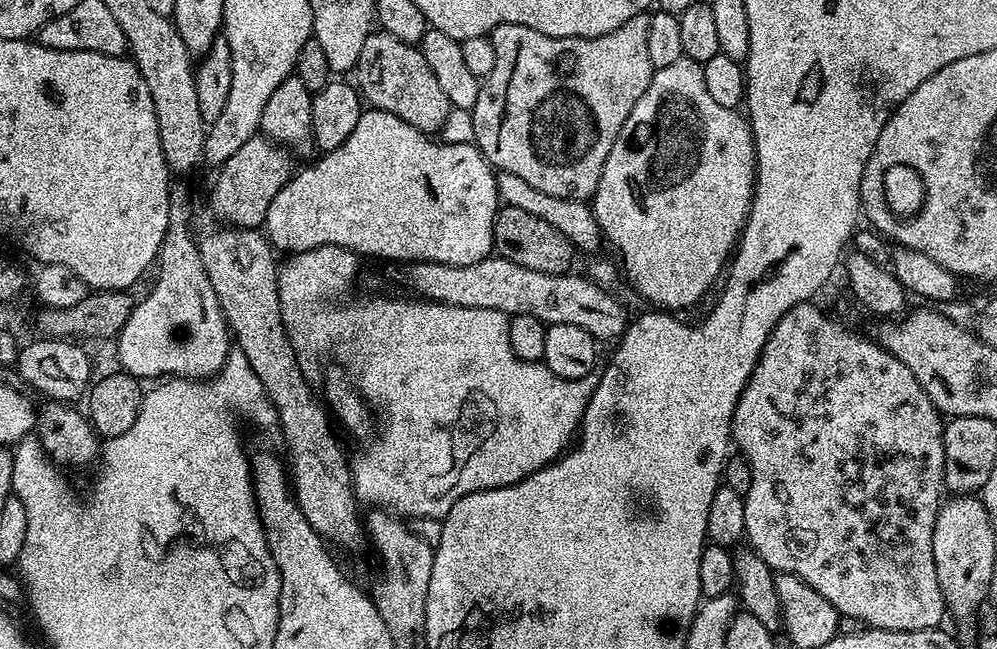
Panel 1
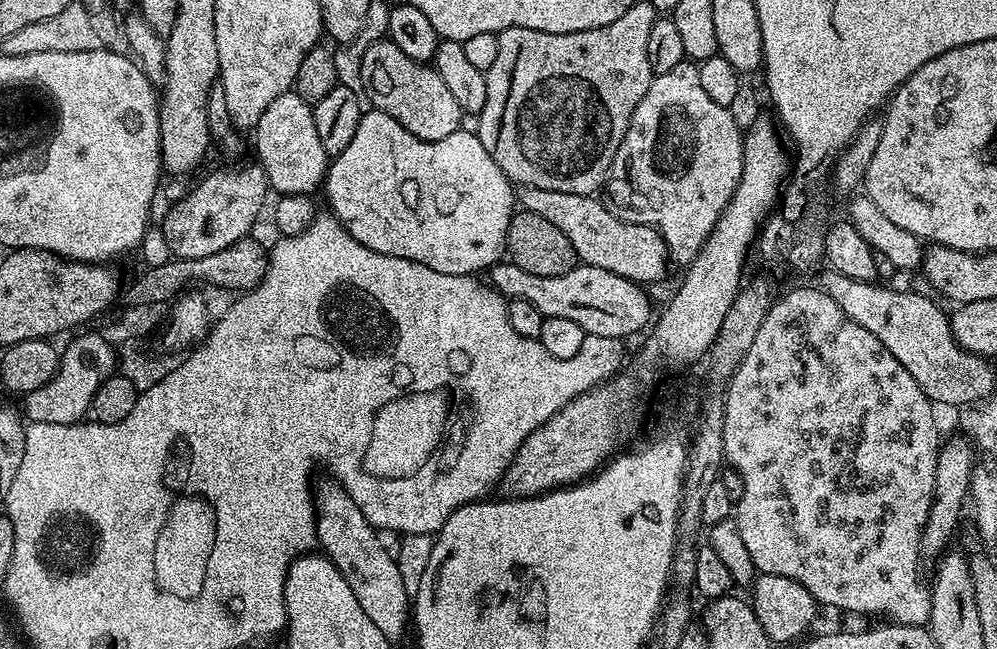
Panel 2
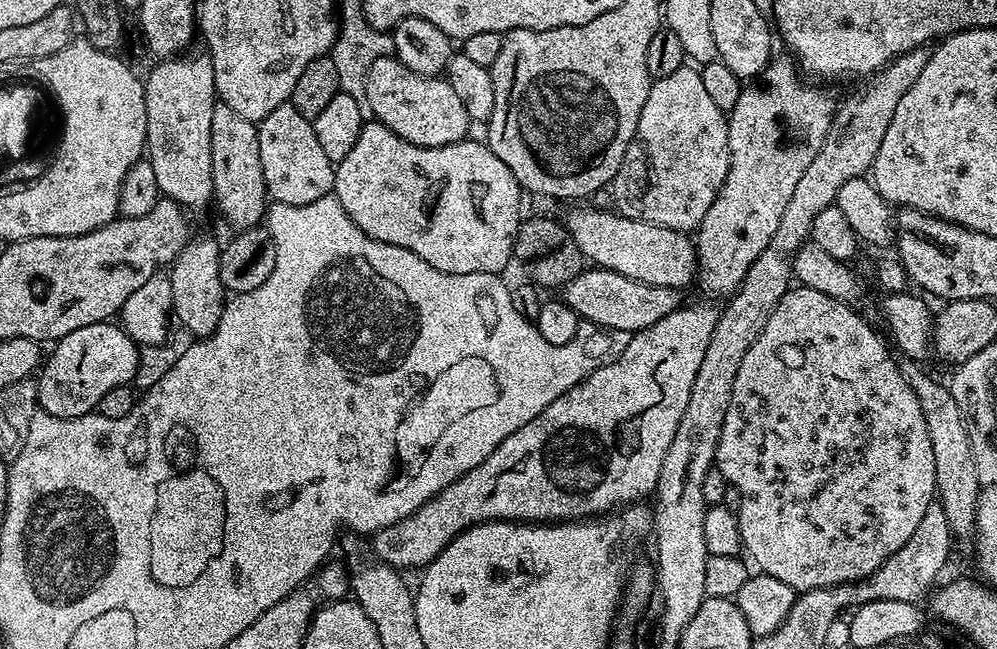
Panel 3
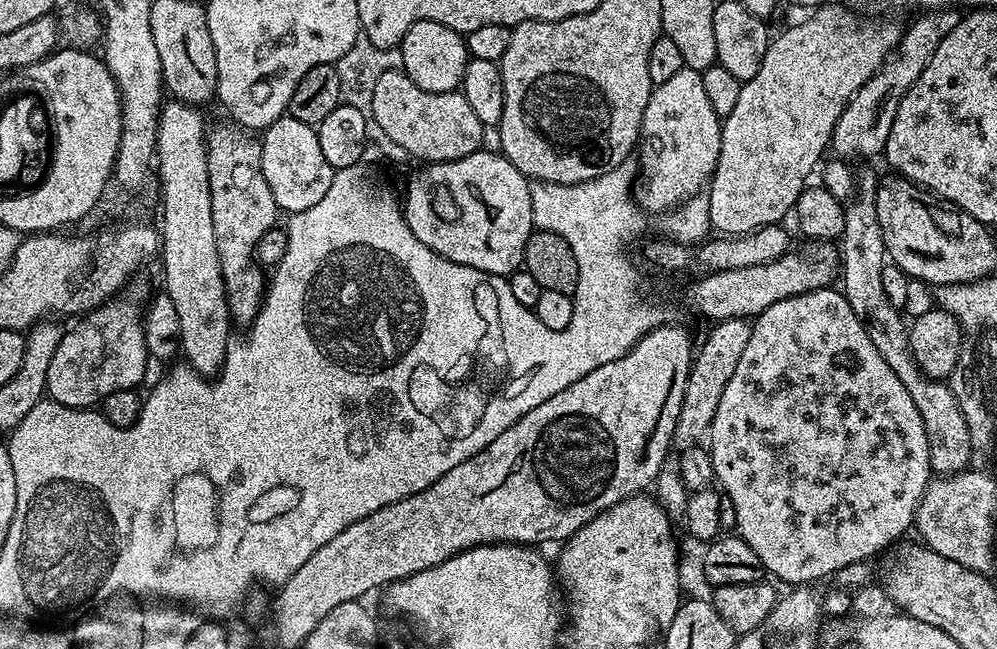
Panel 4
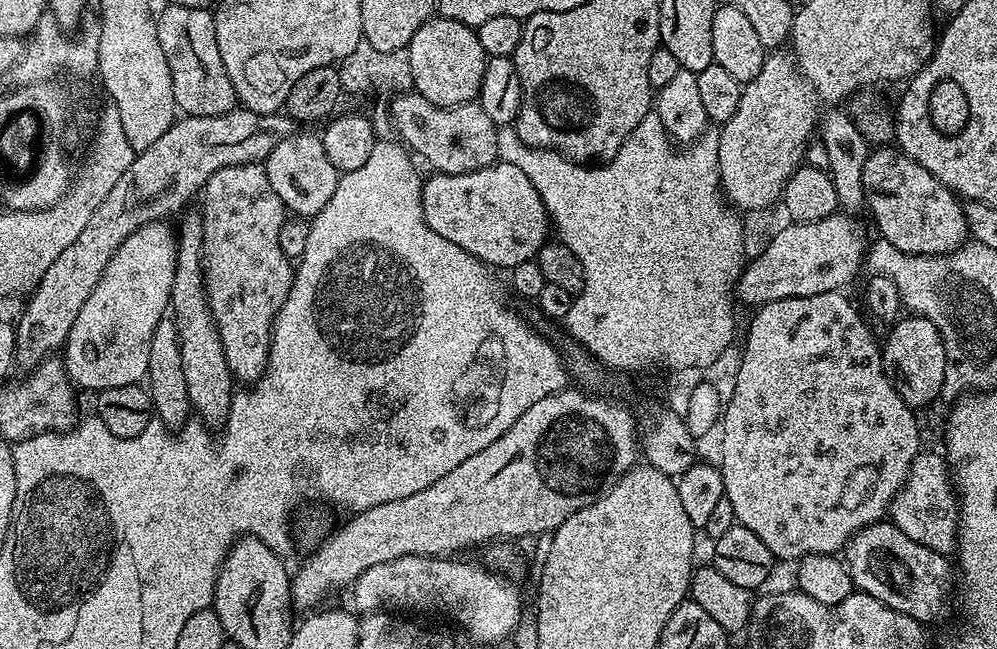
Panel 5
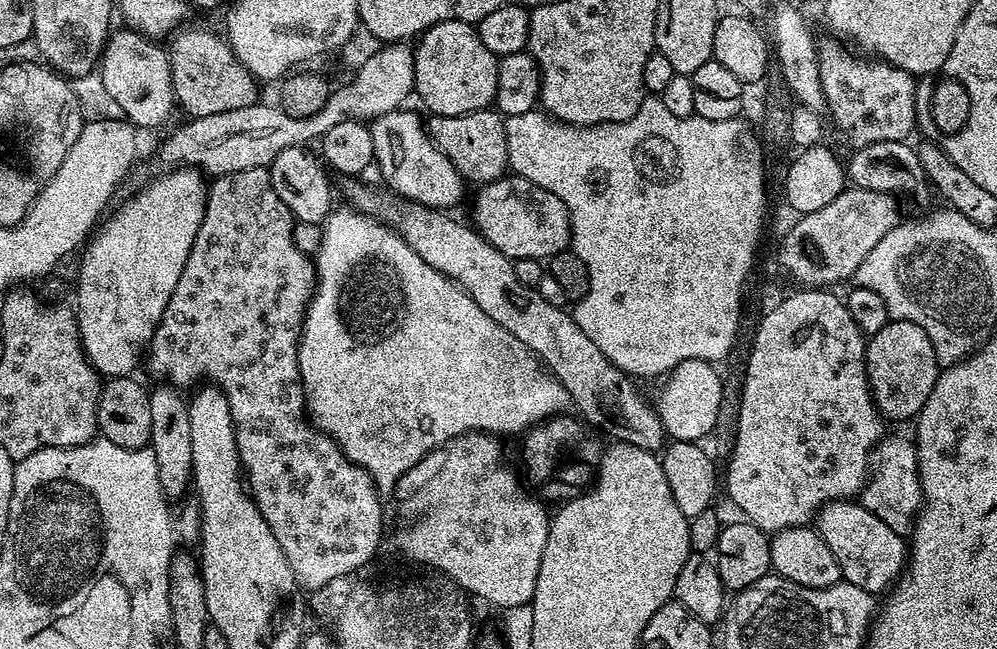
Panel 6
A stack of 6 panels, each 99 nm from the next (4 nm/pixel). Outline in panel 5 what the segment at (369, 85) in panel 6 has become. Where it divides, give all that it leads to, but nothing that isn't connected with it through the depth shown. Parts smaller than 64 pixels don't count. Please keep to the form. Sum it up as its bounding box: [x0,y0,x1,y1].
[15,110,294,373]

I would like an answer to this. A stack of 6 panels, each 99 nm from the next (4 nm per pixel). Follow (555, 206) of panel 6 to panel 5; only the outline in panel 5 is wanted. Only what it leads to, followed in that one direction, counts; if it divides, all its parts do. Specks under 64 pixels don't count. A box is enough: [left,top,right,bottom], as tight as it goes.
[420,162,550,270]

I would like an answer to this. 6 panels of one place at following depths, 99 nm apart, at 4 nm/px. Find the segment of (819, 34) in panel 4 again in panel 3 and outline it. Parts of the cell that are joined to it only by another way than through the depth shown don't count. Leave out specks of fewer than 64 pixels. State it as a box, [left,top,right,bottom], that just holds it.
[694,59,837,298]

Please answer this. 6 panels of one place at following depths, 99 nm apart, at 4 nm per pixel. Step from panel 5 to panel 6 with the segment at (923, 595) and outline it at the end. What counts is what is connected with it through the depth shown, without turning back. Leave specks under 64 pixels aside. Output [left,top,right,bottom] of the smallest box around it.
[814,499,906,594]

